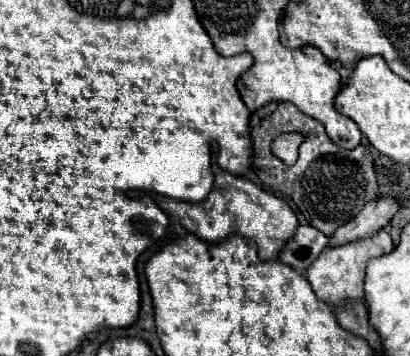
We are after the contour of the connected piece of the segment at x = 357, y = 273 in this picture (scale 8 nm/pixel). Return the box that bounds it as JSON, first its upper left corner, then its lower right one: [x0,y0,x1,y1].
[307,231,393,307]

